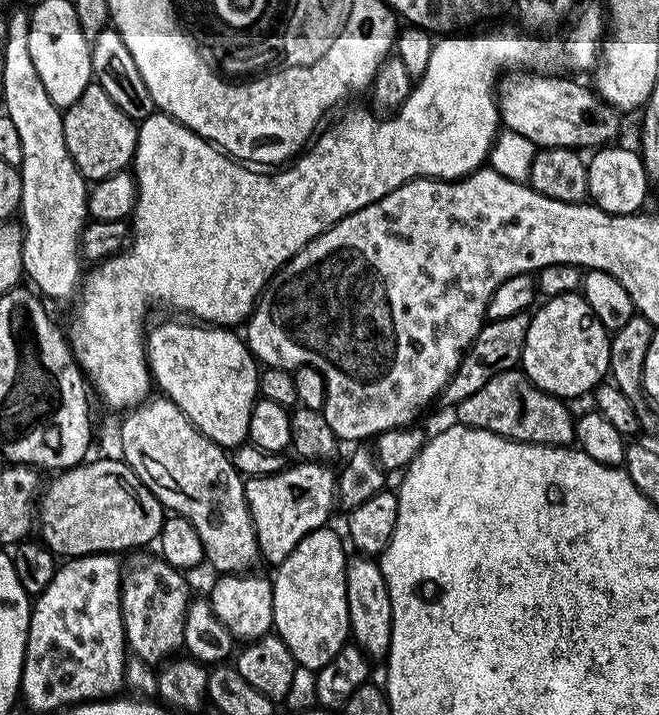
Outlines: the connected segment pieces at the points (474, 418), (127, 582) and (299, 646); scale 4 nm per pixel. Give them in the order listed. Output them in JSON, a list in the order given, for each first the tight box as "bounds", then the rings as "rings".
[{"bounds":[455,370,577,448],"rings":[[[513,370],[498,374],[498,378],[490,378],[482,390],[470,394],[466,402],[456,405],[455,419],[471,428],[490,430],[494,434],[517,440],[523,444],[547,444],[553,448],[571,445],[576,438],[577,417],[567,403],[559,396],[546,394],[523,370]]]},{"bounds":[120,554,190,666],"rings":[[[144,554],[133,555],[133,560],[122,572],[120,605],[124,638],[133,657],[151,666],[160,666],[173,659],[184,647],[186,610],[190,599],[189,577],[170,567],[159,555],[140,555]]]},{"bounds":[271,526,350,670],"rings":[[[332,526],[306,534],[275,569],[276,576],[271,577],[272,627],[275,635],[290,646],[290,654],[294,654],[301,668],[318,670],[326,666],[326,662],[350,640],[350,614],[346,602],[346,570],[350,556],[344,553],[342,536],[341,540]]]}]

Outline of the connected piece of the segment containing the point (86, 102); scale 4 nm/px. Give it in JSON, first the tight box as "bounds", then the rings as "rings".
{"bounds":[62,82,137,182],"rings":[[[95,82],[82,90],[82,98],[63,109],[62,134],[66,138],[66,150],[74,158],[74,166],[84,175],[85,181],[95,182],[110,178],[110,174],[125,171],[136,155],[137,121],[132,120],[110,99],[110,94]]]}

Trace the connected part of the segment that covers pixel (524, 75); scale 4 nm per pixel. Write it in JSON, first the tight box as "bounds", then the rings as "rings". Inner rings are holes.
{"bounds":[496,70,621,150],"rings":[[[512,70],[501,75],[496,89],[496,105],[500,107],[500,122],[507,131],[522,134],[522,138],[530,138],[537,149],[573,148],[575,150],[596,150],[608,146],[620,132],[621,113],[613,108],[591,87],[579,84],[579,79],[569,78],[564,74],[541,74],[527,70]]]}

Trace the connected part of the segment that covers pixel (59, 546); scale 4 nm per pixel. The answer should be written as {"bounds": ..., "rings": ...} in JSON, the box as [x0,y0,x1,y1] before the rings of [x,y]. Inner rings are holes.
{"bounds":[38,459,166,558],"rings":[[[123,459],[92,460],[76,464],[72,468],[57,471],[52,481],[43,485],[38,497],[38,532],[39,539],[49,550],[60,558],[75,558],[77,556],[93,556],[99,552],[109,554],[131,553],[140,550],[143,544],[157,539],[166,519],[166,509],[158,502],[158,498],[130,470]]]}

